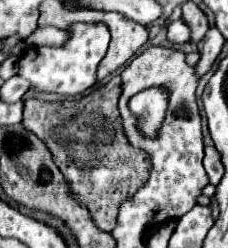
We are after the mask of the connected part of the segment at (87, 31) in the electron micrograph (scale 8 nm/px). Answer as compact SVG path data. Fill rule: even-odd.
M75 23L69 31L71 31L71 39L67 41L67 45L35 49L35 67L27 71L21 69L21 75L31 81L33 89L71 97L71 95L85 93L97 83L97 65L107 53L109 29L105 29L105 25L101 23L97 25Z

